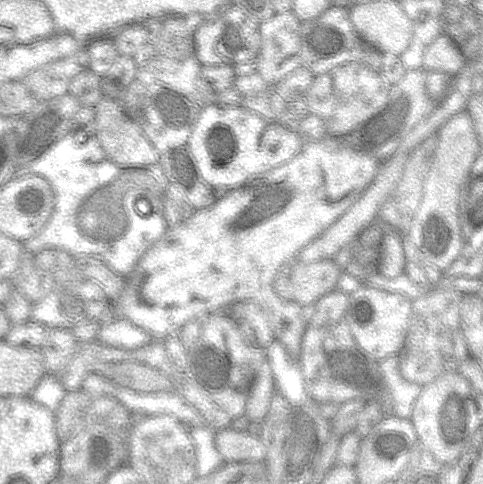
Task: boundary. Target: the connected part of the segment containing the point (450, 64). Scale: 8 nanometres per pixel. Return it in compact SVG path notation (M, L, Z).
M441 34L424 50L423 69L428 72L443 72L456 76L467 65L457 45L448 36Z

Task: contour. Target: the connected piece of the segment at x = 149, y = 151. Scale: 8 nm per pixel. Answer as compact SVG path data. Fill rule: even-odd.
M101 97L93 109L96 113L96 137L110 162L120 165L158 165L160 155L117 101Z

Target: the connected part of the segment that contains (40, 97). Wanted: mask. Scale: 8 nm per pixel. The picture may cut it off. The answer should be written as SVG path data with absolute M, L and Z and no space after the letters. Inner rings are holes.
M80 50L68 57L42 65L29 72L21 80L14 81L21 81L39 102L48 102L67 94L70 80L84 70L90 70L90 57L87 50Z

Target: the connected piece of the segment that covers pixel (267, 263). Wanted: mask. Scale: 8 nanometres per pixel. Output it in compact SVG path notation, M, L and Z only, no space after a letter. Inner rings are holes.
M324 136L304 142L300 152L288 162L248 178L212 206L196 210L188 220L167 229L125 278L124 289L113 304L114 318L124 318L149 333L153 340L163 340L176 335L192 320L227 311L236 302L253 301L266 313L276 340L292 358L299 359L307 326L302 306L279 298L273 289L273 280L290 266L300 250L348 211L372 183L380 166L375 157L347 147L338 137Z

